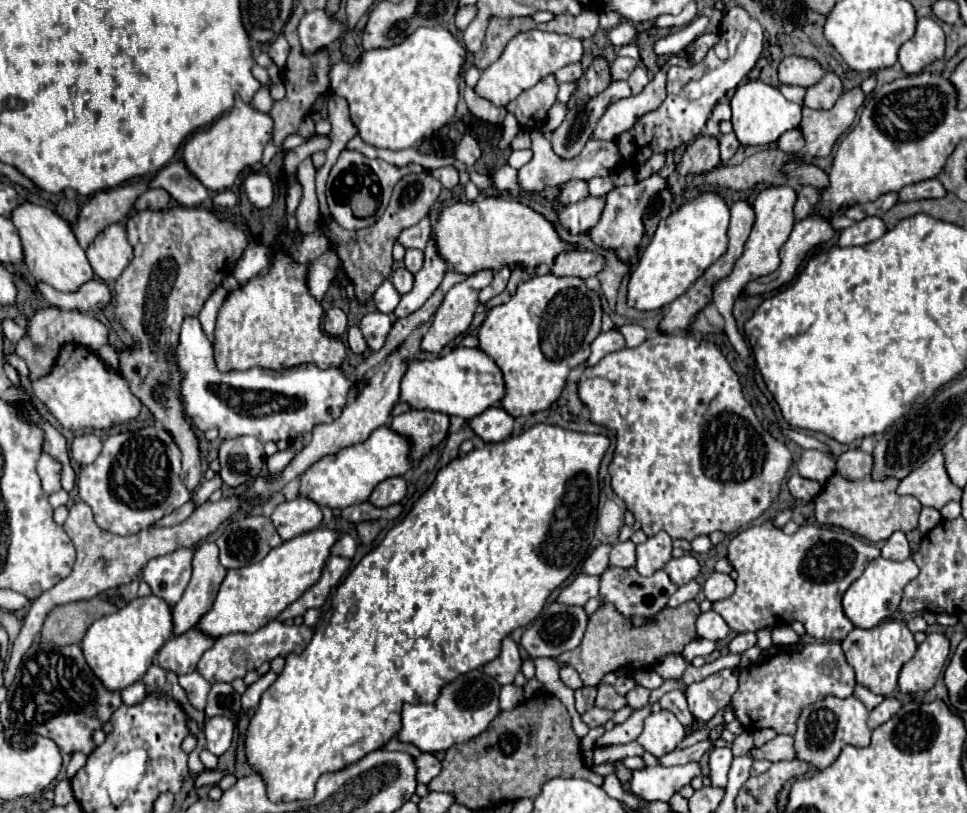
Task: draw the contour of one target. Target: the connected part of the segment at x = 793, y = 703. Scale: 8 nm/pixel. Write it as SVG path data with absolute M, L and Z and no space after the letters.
M814 642L800 652L782 652L770 660L750 664L740 672L738 690L730 704L736 720L748 730L772 728L778 734L794 734L800 712L826 696L848 698L856 686L854 670L848 666L838 642Z

